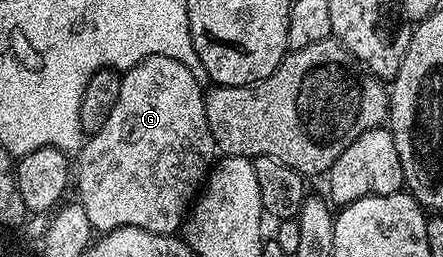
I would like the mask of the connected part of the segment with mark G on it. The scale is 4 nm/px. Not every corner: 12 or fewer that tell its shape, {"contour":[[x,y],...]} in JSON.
{"contour":[[174,57],[121,74],[74,163],[93,232],[176,235],[218,155]]}

